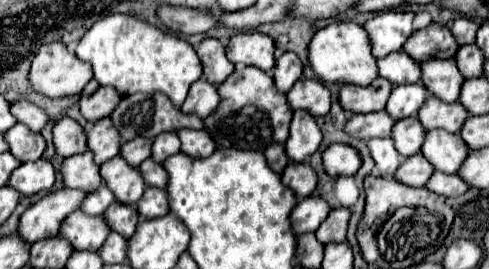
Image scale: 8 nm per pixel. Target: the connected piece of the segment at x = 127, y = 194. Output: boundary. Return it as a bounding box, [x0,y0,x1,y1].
[100,155,146,205]

